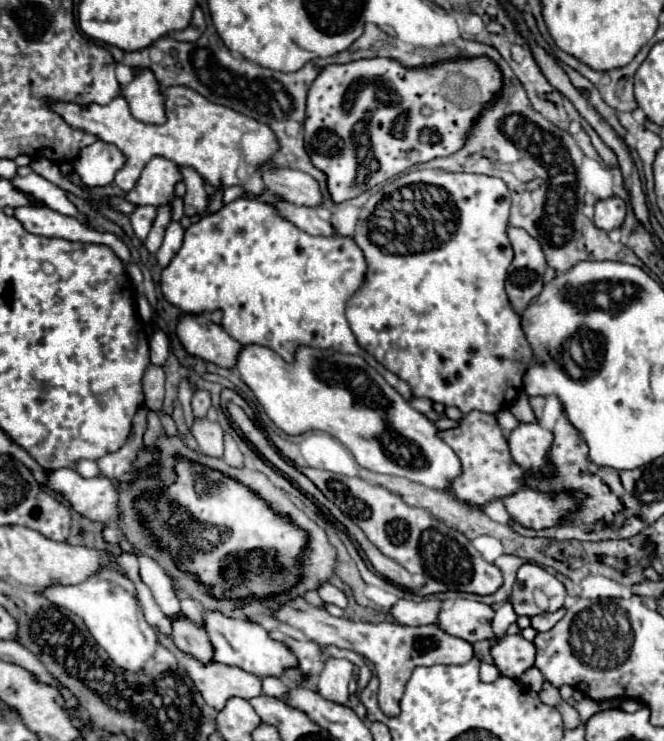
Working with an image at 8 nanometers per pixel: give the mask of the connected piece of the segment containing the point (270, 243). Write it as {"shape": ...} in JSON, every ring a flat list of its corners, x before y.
{"shape":[[237,199,237,201,229,203,229,205,225,205,221,211,209,213,209,215,201,217,197,223,193,223,193,225,185,231,183,247,181,247,179,253,173,257,173,261,169,263,169,267,163,269,163,275,161,275,161,291,163,291,165,299,167,299,169,303,173,303,175,307,179,307,183,313,197,315,197,313,203,313,203,311,221,309,221,311,223,311,223,323,221,323,221,325,223,325,223,329,225,329,235,341,239,341,241,345,253,343,253,345,269,347,271,351,275,351,277,355,281,355,285,361,293,361,293,349,295,349,297,345,301,345,301,343,311,345,311,347,321,347,321,349,337,349,337,351,341,351,341,353,359,353,359,355,363,355,363,359,365,359,373,369,377,369,377,371,385,377,385,381,387,381,393,389,397,389,405,399,411,399,413,395,411,395,409,385,407,385,405,381,401,381,395,373,387,371,381,363,377,363,371,355,367,355,367,353,359,347,359,343,357,343,357,339,355,339,355,335,353,335,353,331,349,329,349,323,347,323,347,319,345,319,345,303,347,303,347,299,361,287,365,269,367,269,367,263,365,263,365,257,363,257,363,251,355,245,355,241,353,241,351,237,341,237,341,235,313,237,313,235,309,235,309,233,297,229,297,227,291,225,289,221,277,217,277,213,275,213,275,209,273,209,271,205,261,203,261,201,251,201,251,199]]}

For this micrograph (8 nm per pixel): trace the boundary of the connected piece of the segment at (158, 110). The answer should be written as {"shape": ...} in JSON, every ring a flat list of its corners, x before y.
{"shape":[[139,71,131,83,123,85,123,95,129,101,131,113,135,119,143,123,163,123,163,95,161,87,155,81,151,71]]}

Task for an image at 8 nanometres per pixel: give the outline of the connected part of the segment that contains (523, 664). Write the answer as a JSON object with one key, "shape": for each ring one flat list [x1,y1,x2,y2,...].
{"shape":[[503,635,493,647,491,657,501,675,519,679,535,663,535,647,521,635]]}

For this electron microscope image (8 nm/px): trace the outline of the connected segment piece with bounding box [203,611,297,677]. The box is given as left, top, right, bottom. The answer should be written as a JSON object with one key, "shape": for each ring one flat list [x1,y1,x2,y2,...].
{"shape":[[205,611,203,621,205,621,205,631,209,635,209,641,213,643,213,659,219,663,241,667,243,671,253,673,257,677,267,677,267,675,279,677,285,669,297,665,297,659,283,643,273,641,263,627,259,627,249,619,227,617,221,611]]}

